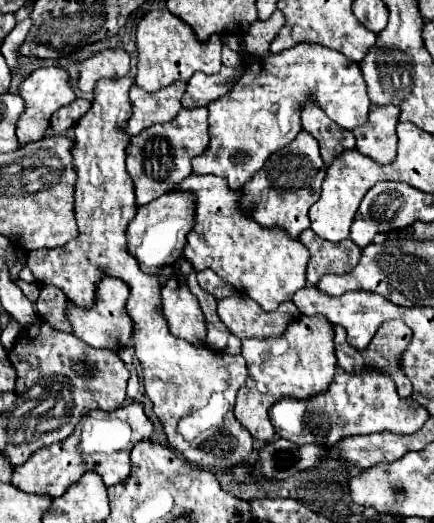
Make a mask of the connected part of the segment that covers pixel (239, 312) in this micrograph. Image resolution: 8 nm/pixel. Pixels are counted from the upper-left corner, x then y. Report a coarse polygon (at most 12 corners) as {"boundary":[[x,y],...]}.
{"boundary":[[248,295],[218,301],[232,335],[280,337],[302,313],[292,301],[266,313]]}

